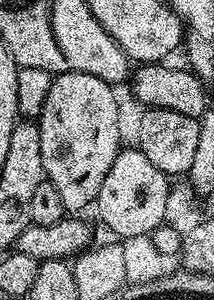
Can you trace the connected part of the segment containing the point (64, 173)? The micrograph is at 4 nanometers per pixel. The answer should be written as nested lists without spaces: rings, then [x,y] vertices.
[[[61,73],[52,80],[37,124],[41,131],[41,163],[46,180],[57,187],[68,214],[79,215],[96,204],[105,175],[121,150],[112,85],[88,73]]]

